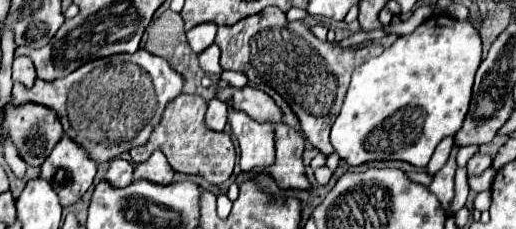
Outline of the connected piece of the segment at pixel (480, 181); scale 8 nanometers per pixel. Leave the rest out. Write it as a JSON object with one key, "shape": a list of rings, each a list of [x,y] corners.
{"shape":[[[489,168],[489,170],[487,170],[485,174],[481,174],[481,176],[471,176],[471,178],[469,178],[469,186],[471,186],[473,192],[485,192],[485,190],[491,188],[493,180],[495,180],[495,170]]]}

